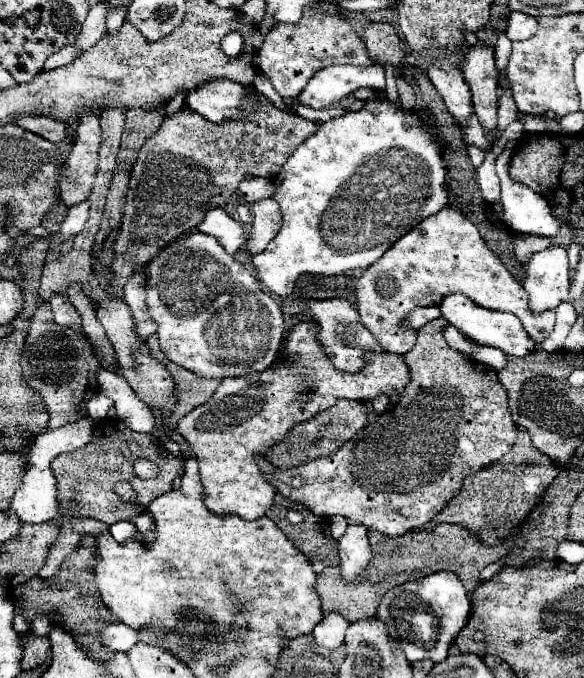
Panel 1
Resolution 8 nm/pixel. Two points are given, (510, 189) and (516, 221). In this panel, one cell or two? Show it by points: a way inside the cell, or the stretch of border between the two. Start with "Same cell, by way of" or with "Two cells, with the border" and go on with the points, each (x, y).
Same cell, by way of (513, 205)

